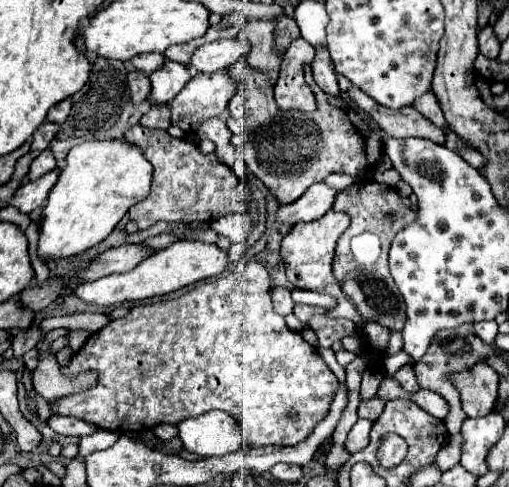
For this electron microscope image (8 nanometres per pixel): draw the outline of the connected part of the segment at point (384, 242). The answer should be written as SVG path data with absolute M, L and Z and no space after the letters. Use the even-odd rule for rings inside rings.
M375 180L351 184L347 190L335 196L331 208L351 216L351 226L345 230L345 234L341 234L333 260L333 274L343 294L355 304L357 312L367 322L377 322L393 332L399 332L405 326L405 302L389 274L387 258L395 234L415 222L417 214L403 204L395 204L395 188ZM389 212L395 214L393 222L387 220Z

